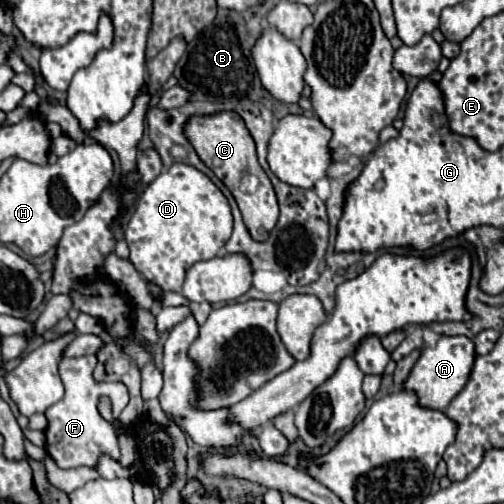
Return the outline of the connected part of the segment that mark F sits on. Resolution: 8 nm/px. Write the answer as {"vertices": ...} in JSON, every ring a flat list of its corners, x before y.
{"vertices":[[64,357,60,363,60,377,64,383,64,397,54,403,48,411,48,427,46,427,46,453,56,461,62,469,72,467,96,467,100,453,108,453,110,457,118,459,118,437,112,427,112,423,104,421,98,413,98,399,104,395,112,403,112,415,118,417,120,411,128,403,128,389,124,383,98,383,92,377,92,371,96,367,96,357]]}

